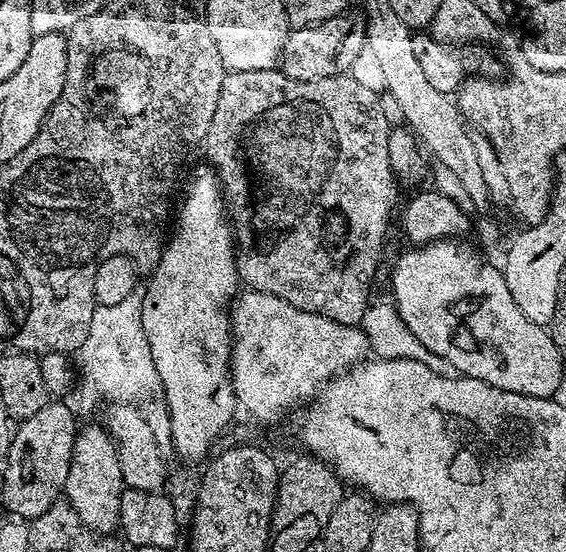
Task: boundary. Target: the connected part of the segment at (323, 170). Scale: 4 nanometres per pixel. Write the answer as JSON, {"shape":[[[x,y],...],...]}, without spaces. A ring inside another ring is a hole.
{"shape":[[[280,68],[276,70],[238,70],[226,73],[223,89],[219,92],[219,104],[215,108],[215,117],[203,143],[203,151],[209,157],[219,185],[227,203],[227,214],[231,219],[231,229],[235,239],[235,257],[237,259],[237,277],[250,290],[267,292],[279,296],[303,312],[327,316],[344,326],[356,326],[363,320],[363,312],[371,305],[369,289],[373,286],[373,277],[377,274],[377,265],[381,262],[381,241],[385,238],[385,225],[389,222],[389,213],[393,210],[393,201],[397,198],[399,183],[391,172],[387,160],[387,136],[391,121],[385,115],[382,95],[371,91],[364,84],[352,78],[350,73],[327,76],[327,80],[291,80]]]}

